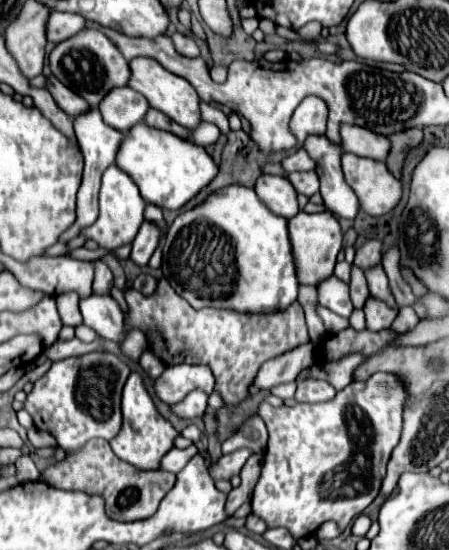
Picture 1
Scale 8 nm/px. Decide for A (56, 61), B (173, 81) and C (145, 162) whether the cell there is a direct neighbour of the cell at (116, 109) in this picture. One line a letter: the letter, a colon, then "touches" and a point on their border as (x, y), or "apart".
A: touches (109, 91)
B: touches (140, 93)
C: touches (133, 125)

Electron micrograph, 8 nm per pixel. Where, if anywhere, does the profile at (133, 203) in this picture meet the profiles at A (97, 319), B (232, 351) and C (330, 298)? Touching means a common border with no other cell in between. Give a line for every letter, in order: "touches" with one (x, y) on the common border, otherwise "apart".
A: apart
B: apart
C: apart

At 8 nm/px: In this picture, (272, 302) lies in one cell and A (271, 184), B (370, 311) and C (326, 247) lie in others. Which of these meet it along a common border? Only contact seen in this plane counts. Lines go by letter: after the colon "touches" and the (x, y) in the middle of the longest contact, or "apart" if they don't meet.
A: touches (267, 207)
B: apart
C: touches (292, 252)

